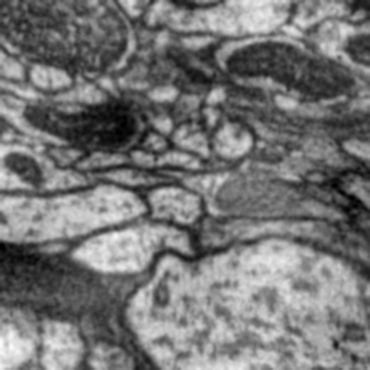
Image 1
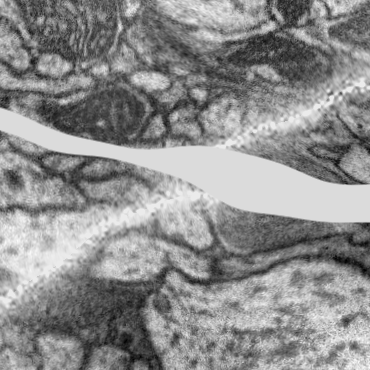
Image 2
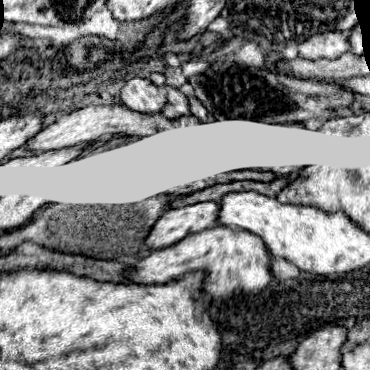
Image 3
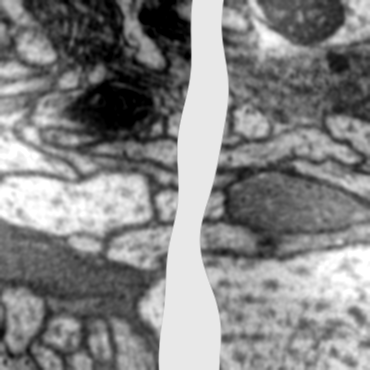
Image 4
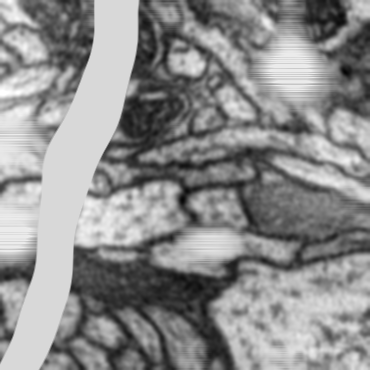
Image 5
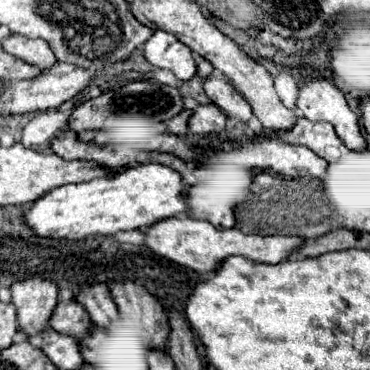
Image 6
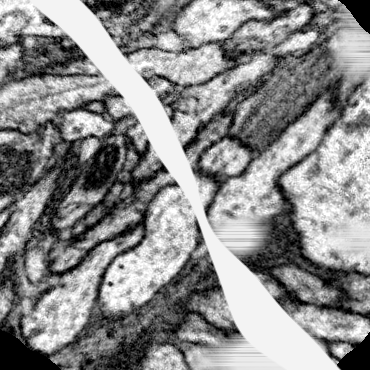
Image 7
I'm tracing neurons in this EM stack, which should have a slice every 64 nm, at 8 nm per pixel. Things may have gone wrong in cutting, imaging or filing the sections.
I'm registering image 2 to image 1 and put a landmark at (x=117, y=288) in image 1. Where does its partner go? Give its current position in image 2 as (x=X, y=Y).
(x=117, y=296)

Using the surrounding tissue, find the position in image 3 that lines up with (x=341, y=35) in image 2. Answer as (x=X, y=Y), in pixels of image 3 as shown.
(x=18, y=38)

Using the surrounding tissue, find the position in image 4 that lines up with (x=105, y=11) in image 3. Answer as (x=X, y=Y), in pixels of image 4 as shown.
(x=265, y=27)

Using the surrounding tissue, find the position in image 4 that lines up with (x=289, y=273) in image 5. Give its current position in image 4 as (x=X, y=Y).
(x=279, y=263)

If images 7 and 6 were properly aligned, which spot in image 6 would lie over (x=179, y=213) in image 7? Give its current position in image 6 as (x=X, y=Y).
(x=160, y=198)

